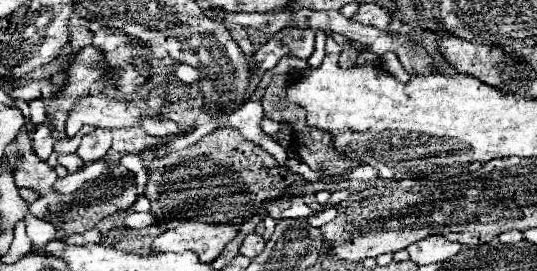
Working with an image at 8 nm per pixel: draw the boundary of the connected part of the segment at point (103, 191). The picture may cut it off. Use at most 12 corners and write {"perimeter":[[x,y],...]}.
{"perimeter":[[134,175],[86,181],[60,209],[62,235],[80,233],[138,199]]}

